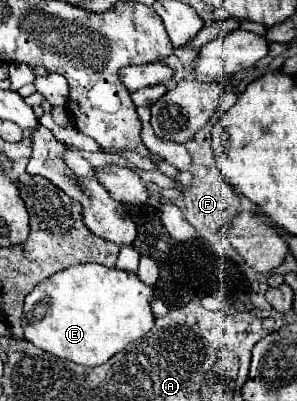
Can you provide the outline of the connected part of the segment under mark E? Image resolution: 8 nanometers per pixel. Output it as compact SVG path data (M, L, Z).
M96 263L68 267L26 295L22 315L24 339L72 363L84 367L102 365L154 327L154 315L150 311L152 295L154 289L146 287L134 273Z

